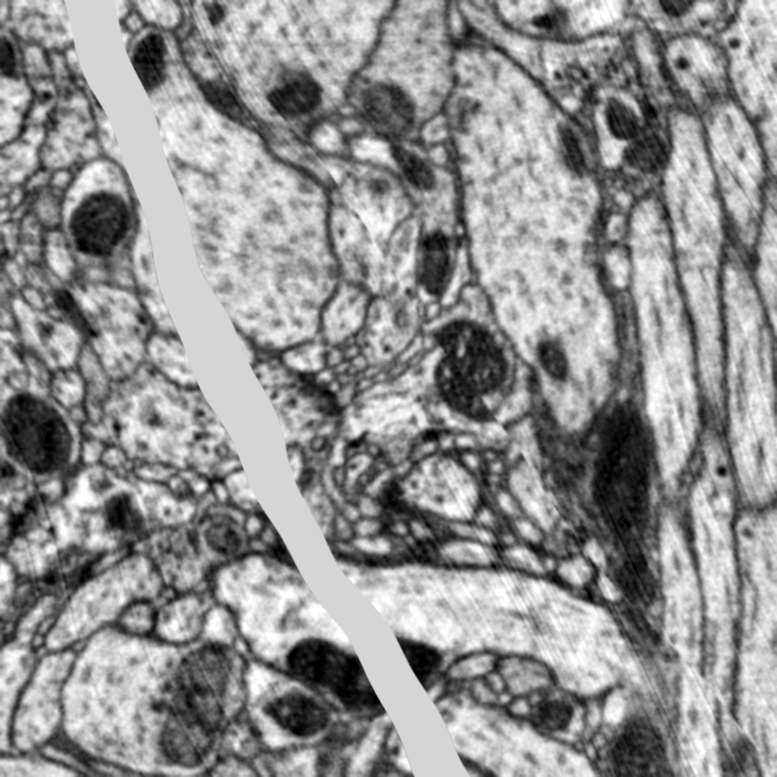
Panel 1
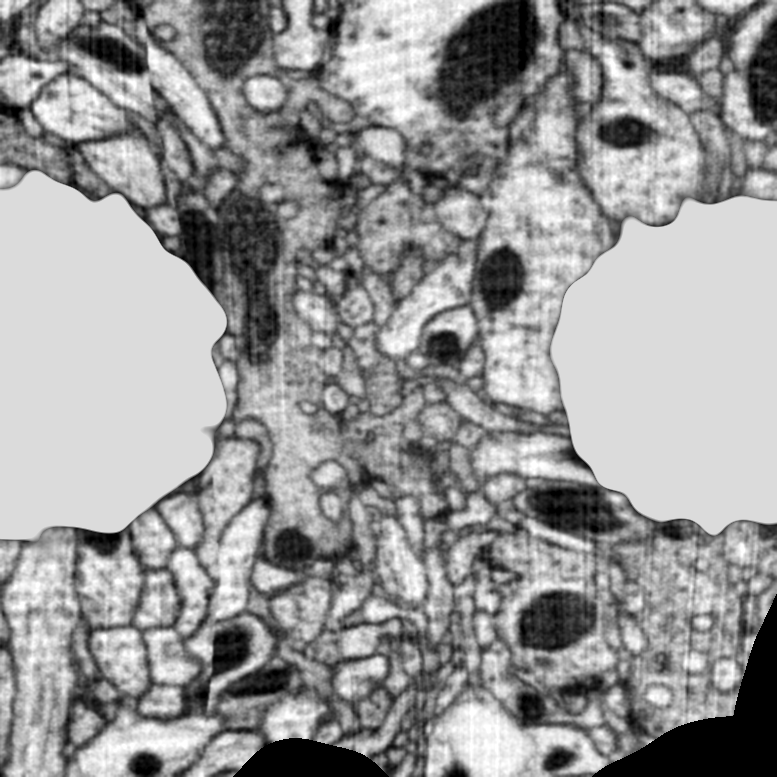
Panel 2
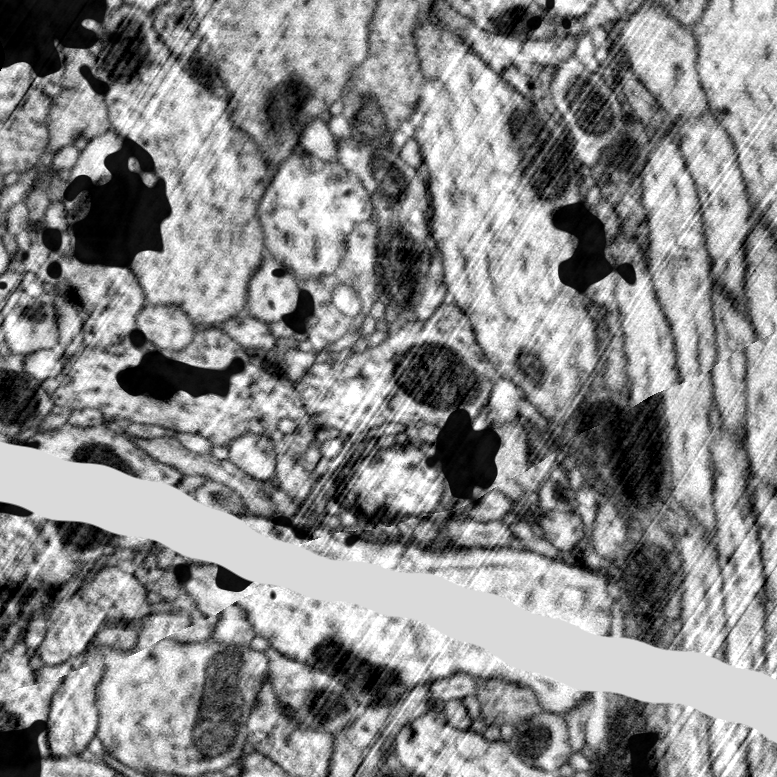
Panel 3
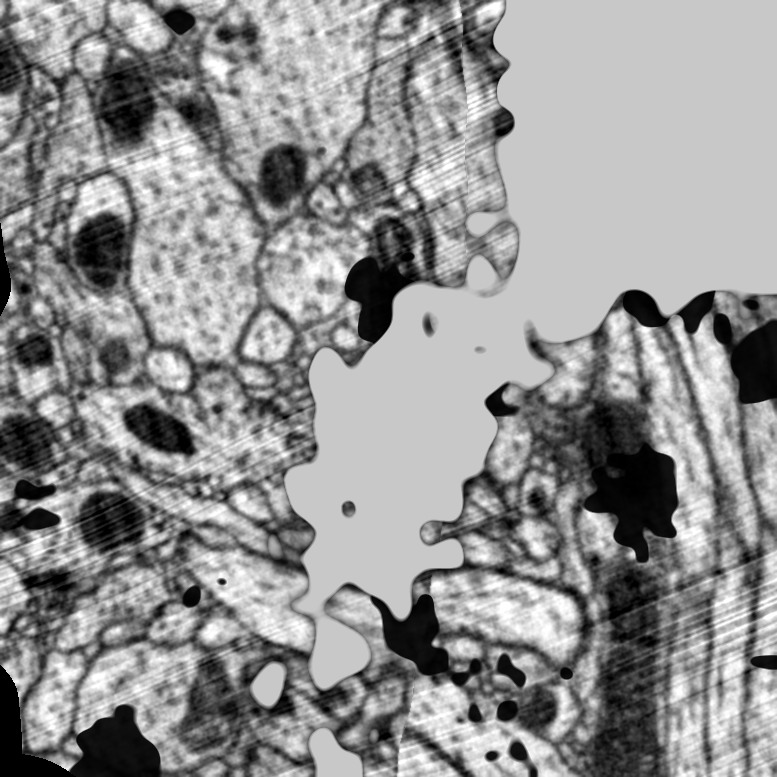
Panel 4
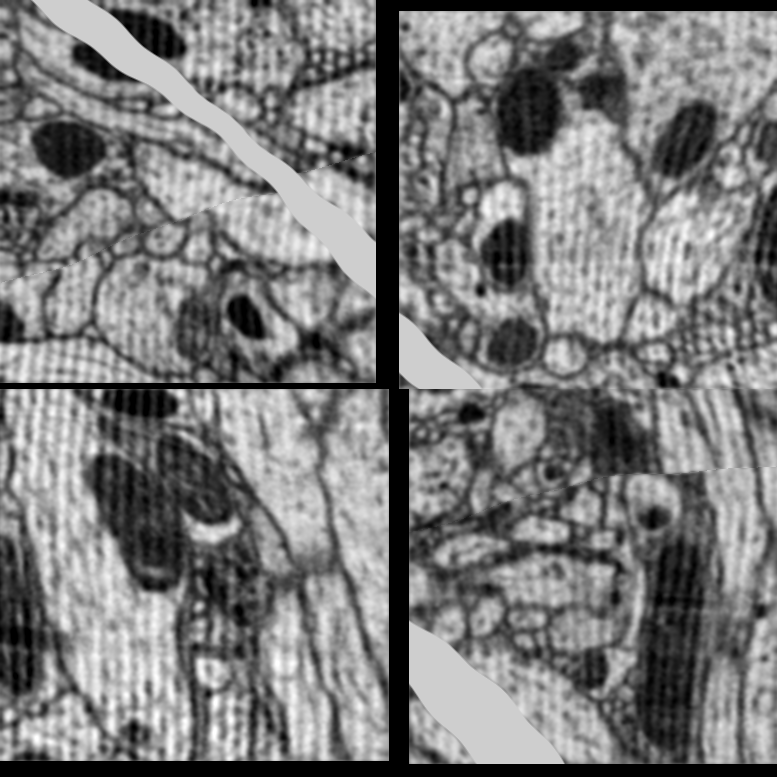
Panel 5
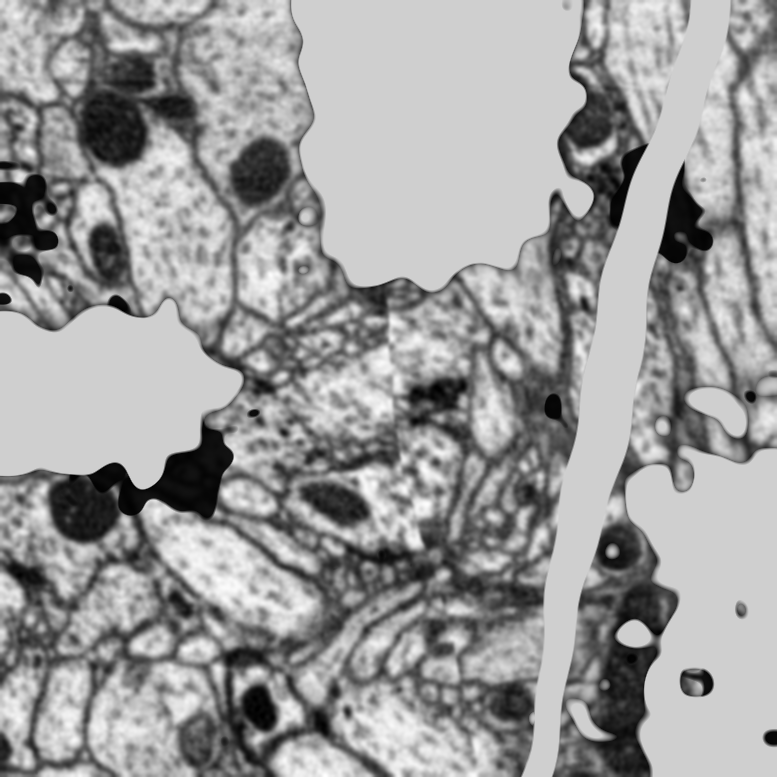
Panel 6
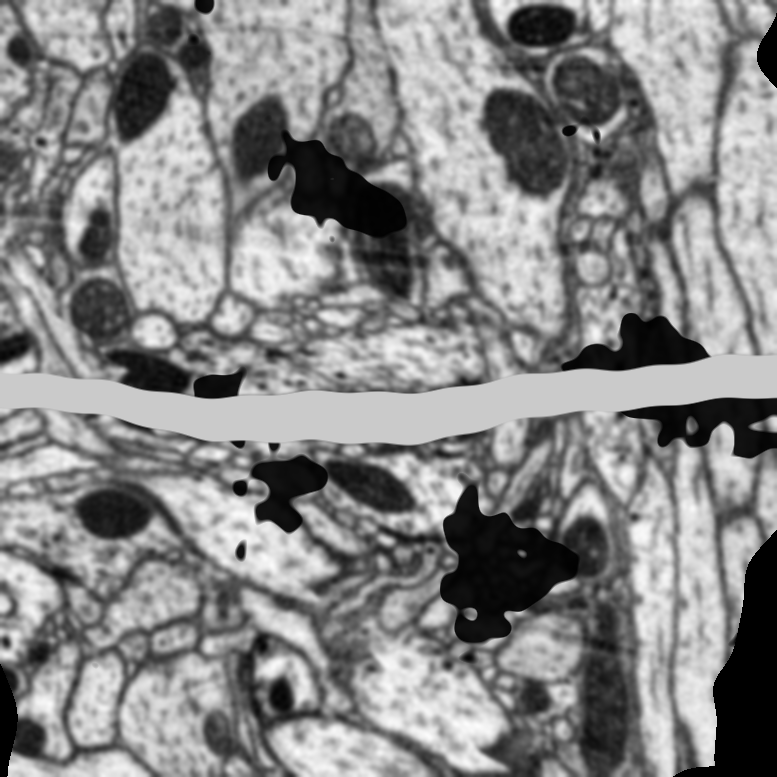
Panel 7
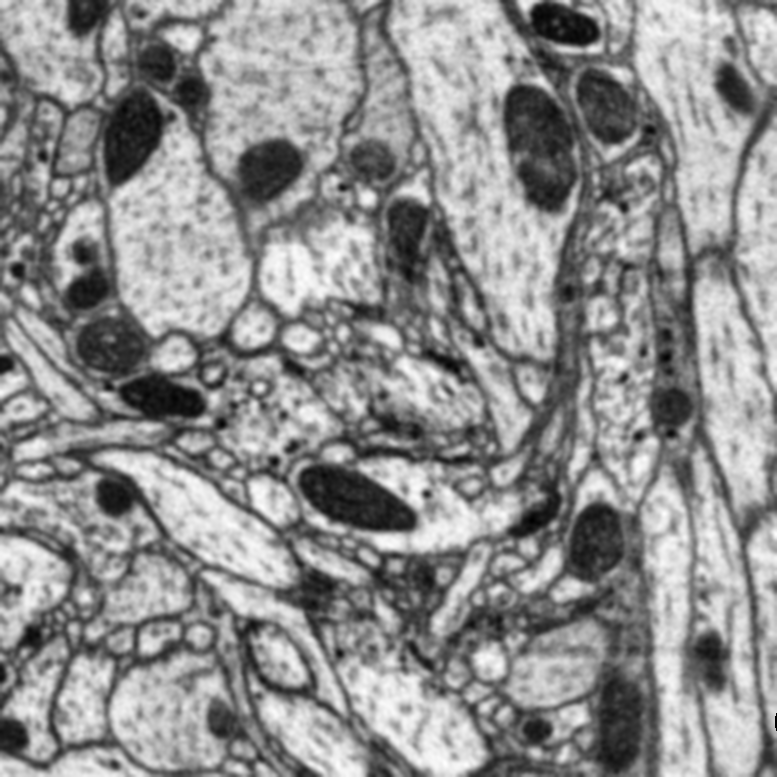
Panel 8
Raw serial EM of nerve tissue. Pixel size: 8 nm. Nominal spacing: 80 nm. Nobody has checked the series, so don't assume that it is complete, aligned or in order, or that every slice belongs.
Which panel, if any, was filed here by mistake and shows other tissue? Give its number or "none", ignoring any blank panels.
2

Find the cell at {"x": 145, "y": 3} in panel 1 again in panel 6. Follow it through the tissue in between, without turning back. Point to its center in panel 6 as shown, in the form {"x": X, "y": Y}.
{"x": 121, "y": 38}

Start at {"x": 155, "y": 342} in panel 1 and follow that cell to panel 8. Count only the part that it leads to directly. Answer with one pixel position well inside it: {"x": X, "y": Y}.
{"x": 175, "y": 354}

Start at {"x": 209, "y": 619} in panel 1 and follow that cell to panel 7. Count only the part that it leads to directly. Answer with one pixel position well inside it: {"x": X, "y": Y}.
{"x": 215, "y": 644}

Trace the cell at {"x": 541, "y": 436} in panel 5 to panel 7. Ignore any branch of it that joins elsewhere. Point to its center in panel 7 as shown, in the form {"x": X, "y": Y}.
{"x": 510, "y": 446}

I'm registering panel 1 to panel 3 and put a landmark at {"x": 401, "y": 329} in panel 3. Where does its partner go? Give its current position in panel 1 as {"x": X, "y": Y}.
{"x": 433, "y": 315}

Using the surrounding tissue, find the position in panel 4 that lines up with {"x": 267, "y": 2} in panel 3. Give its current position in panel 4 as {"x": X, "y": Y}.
{"x": 270, "y": 63}

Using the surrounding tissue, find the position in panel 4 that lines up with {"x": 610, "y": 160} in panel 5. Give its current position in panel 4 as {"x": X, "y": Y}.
{"x": 209, "y": 185}

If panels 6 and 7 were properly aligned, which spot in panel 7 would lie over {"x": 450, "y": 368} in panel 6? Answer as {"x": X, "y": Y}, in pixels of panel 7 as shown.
{"x": 472, "y": 373}

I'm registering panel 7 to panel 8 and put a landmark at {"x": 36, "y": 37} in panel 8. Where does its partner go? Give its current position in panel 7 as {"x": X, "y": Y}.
{"x": 50, "y": 14}

